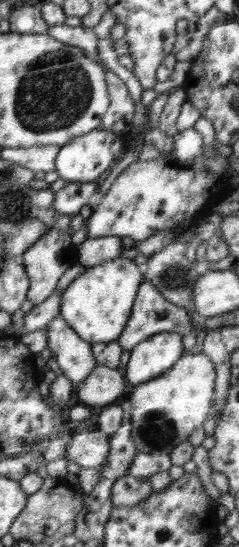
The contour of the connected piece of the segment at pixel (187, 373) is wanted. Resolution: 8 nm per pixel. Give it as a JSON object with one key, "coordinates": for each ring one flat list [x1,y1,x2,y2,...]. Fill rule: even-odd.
{"coordinates":[[187,352,164,375,131,388,128,400,131,405,131,439,138,453,170,455,177,444,185,442,197,428,203,426,211,408,215,367,205,354]]}

